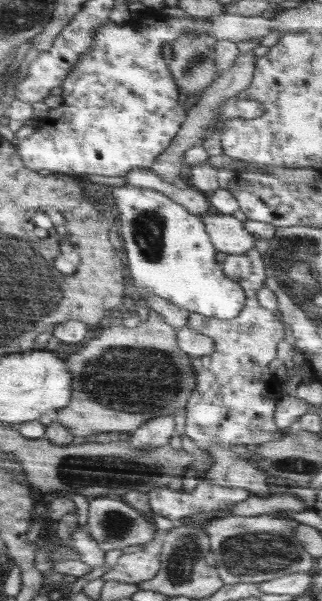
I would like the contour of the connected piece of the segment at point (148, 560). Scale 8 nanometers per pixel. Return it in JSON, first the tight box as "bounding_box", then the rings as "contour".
{"bounding_box":[103,550,160,584],"contour":[[[144,550],[125,553],[117,560],[117,565],[103,574],[103,580],[116,580],[127,584],[139,584],[153,578],[160,569],[158,554]]]}

